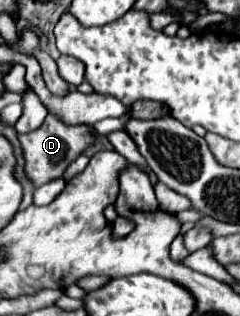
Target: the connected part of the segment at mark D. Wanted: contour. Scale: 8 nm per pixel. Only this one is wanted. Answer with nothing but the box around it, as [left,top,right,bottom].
[19,114,97,184]

